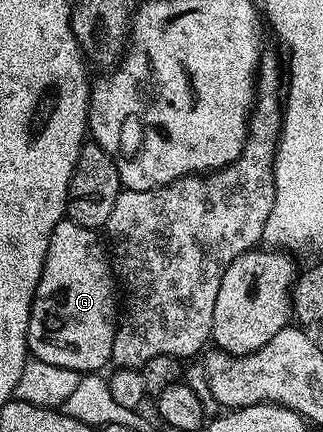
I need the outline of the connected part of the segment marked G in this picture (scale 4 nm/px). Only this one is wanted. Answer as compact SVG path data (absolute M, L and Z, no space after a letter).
M66 217L53 229L41 281L33 297L27 330L27 350L34 358L80 373L99 373L104 370L103 366L111 363L117 326L117 276L104 244L102 247L95 235L98 234L92 228L77 225Z

